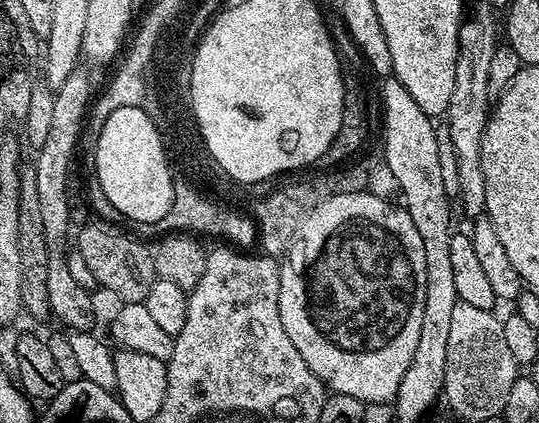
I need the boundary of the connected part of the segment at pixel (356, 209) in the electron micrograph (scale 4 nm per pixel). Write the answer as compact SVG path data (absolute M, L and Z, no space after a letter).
M339 191L336 195L336 200L331 202L331 205L324 207L313 217L313 219L304 227L304 232L299 234L298 242L292 245L292 252L287 261L281 262L280 265L280 295L278 302L280 303L280 323L284 323L284 331L288 331L288 339L292 339L292 344L296 347L296 351L300 351L300 356L303 357L304 363L308 363L308 367L320 380L327 390L335 393L343 393L344 395L352 395L352 399L360 399L364 403L372 405L381 405L383 403L393 402L395 395L398 393L400 381L404 379L404 373L408 371L408 365L412 363L412 355L416 355L416 343L420 343L420 326L424 320L424 299L426 298L426 268L424 267L424 243L420 239L420 235L416 231L416 223L412 223L412 215L408 215L408 211L401 204L396 204L393 200L377 198L376 195L369 191L362 193L346 193Z

